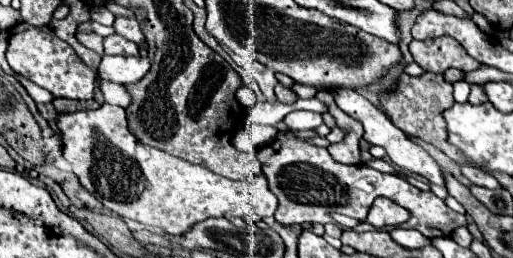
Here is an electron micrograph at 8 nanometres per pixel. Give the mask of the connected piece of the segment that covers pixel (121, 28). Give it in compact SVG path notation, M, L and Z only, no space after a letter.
M116 16L114 21L114 28L118 35L126 37L136 44L144 44L144 34L136 22L136 18L126 18L126 16Z

